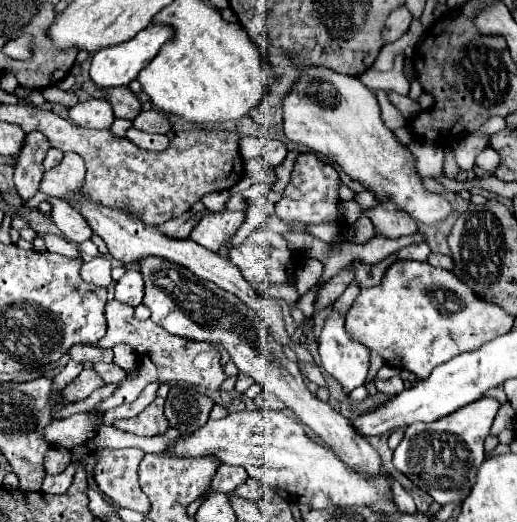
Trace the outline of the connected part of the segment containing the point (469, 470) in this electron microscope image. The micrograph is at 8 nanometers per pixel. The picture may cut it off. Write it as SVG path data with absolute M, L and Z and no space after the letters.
M491 396L479 398L467 408L459 408L435 424L411 424L405 438L393 452L393 466L403 472L417 488L427 492L439 504L451 504L469 494L475 484L477 470L485 460L483 442L489 436L491 422L499 410L499 402Z

